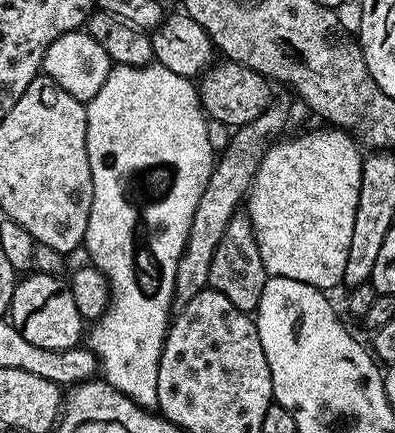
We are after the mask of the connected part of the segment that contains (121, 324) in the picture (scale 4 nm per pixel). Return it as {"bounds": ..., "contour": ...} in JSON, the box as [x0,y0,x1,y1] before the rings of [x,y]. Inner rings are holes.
{"bounds":[82,62,217,410],"contour":[[[154,62],[138,68],[137,66],[114,65],[105,80],[105,86],[97,92],[94,98],[86,101],[87,106],[87,153],[89,154],[89,170],[93,178],[93,206],[89,210],[89,226],[85,230],[82,247],[87,248],[91,255],[90,263],[105,274],[111,287],[111,304],[100,320],[94,321],[89,332],[89,347],[99,360],[102,379],[112,384],[121,394],[125,394],[133,402],[148,410],[158,409],[157,402],[157,370],[161,362],[161,350],[167,337],[173,319],[175,304],[175,283],[177,282],[177,266],[181,262],[181,254],[185,250],[185,242],[189,238],[189,230],[193,226],[193,214],[197,214],[197,204],[205,194],[211,171],[215,168],[217,148],[211,145],[211,132],[207,129],[208,117],[200,104],[196,85],[188,77],[173,74],[173,70],[165,70],[165,66]]]}

